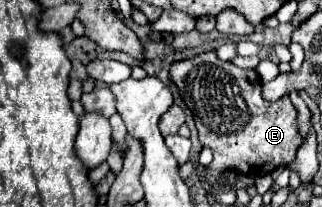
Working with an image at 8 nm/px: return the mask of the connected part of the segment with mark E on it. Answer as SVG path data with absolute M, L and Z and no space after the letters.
M205 51L191 59L175 61L171 65L171 79L179 87L185 105L193 111L201 145L213 151L213 161L207 170L211 183L225 170L261 177L289 165L295 157L301 145L295 107L289 97L281 97L275 103L263 99L253 69L239 69L229 61L221 61L215 51Z

